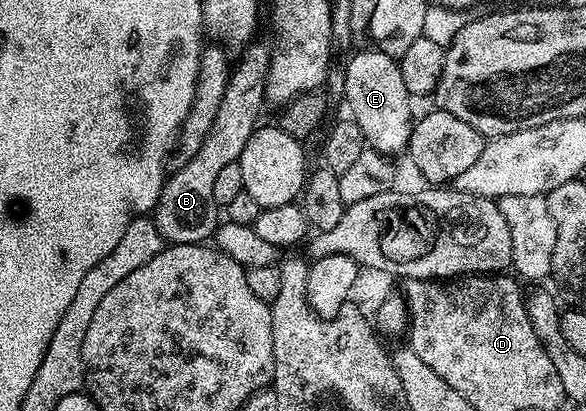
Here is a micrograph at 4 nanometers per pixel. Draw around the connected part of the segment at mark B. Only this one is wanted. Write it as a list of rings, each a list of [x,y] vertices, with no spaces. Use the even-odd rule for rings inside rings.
[[[254,39],[245,46],[242,62],[233,66],[228,87],[216,123],[204,143],[184,167],[167,176],[160,191],[158,204],[152,210],[152,220],[165,242],[171,245],[196,245],[213,238],[220,224],[220,205],[213,197],[213,184],[219,172],[229,161],[237,161],[254,130],[259,128],[258,116],[267,104],[266,80],[270,70],[271,46]],[[219,213],[219,217],[218,217]]]

